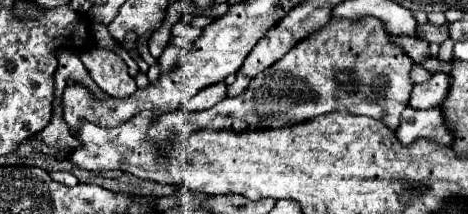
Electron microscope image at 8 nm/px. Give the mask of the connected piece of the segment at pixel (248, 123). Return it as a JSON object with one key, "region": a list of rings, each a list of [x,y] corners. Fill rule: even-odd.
{"region":[[[332,17],[322,29],[298,41],[280,61],[258,73],[240,97],[236,95],[236,99],[224,99],[206,111],[170,111],[148,131],[148,139],[164,143],[164,139],[170,139],[174,133],[192,133],[198,129],[242,131],[248,127],[282,127],[286,123],[306,121],[332,111],[370,115],[386,123],[390,129],[396,129],[414,87],[410,79],[412,67],[414,61],[392,41],[392,35],[382,31],[382,23],[378,23],[378,19],[350,21]],[[338,69],[354,71],[358,83],[356,91],[340,87],[334,81],[334,73]]]}

